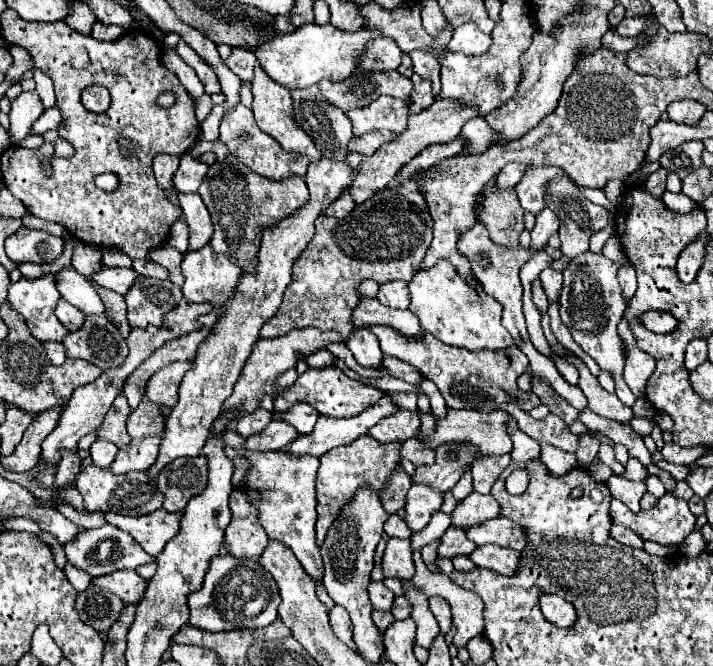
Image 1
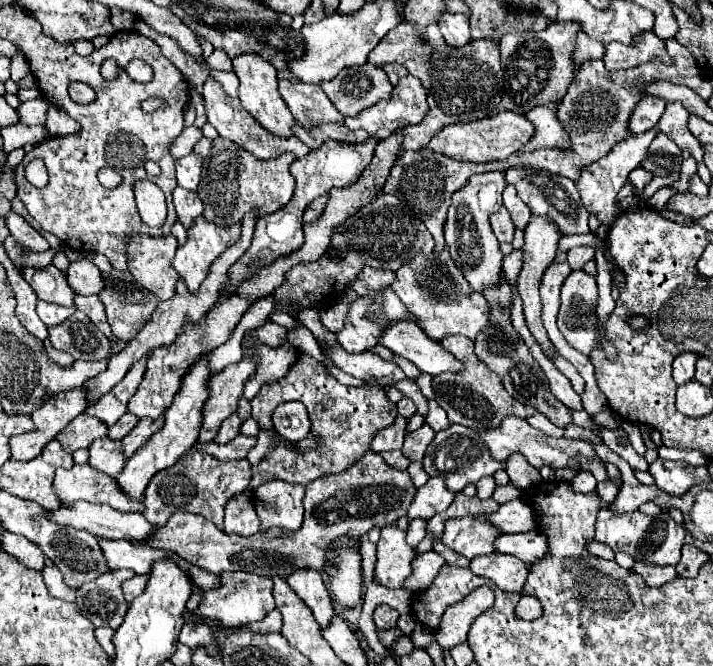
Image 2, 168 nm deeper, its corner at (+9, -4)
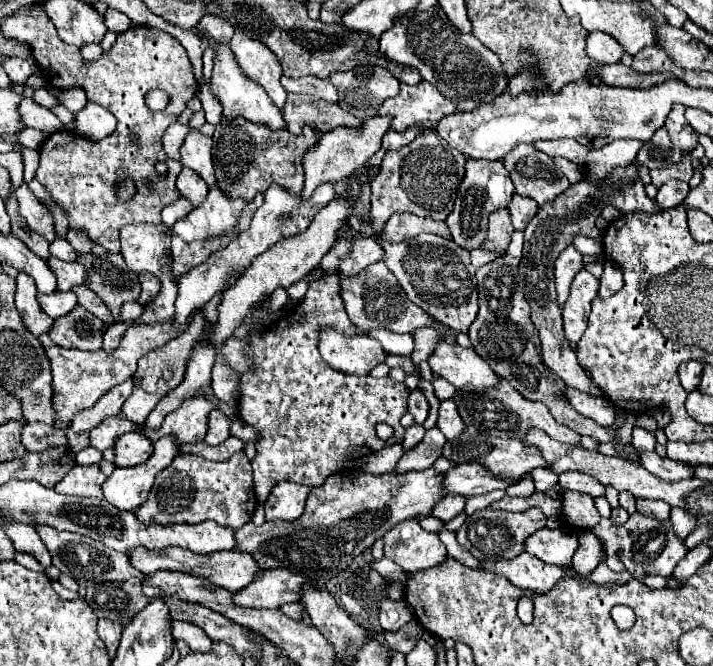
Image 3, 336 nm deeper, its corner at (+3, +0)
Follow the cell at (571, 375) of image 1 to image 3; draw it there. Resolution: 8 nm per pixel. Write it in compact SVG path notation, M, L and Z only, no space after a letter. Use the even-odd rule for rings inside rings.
M565 387L567 401L585 417L597 421L603 427L609 427L615 419L615 407L605 397L589 397L581 391L575 391L571 387Z

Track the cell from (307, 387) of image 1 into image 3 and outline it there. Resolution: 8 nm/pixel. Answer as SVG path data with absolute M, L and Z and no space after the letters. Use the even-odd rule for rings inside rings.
M335 273L313 281L301 303L289 307L273 327L251 337L247 355L255 361L257 369L253 375L241 375L239 417L261 433L261 439L257 441L257 455L251 461L259 503L265 503L271 487L279 481L317 487L331 473L357 467L359 459L353 459L351 449L367 447L377 451L403 441L405 429L399 419L407 411L407 387L391 381L389 377L351 377L331 369L323 363L317 349L319 331L325 327L353 331L353 335L361 333L347 319L339 295L339 277ZM377 423L391 425L395 429L393 437L387 441L379 439L375 433Z

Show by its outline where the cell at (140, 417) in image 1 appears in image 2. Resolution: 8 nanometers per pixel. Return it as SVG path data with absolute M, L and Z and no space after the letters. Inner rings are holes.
M125 413L115 425L111 425L109 427L109 433L107 433L107 437L109 439L123 439L133 427L137 425L137 417L135 415L129 415L129 413Z

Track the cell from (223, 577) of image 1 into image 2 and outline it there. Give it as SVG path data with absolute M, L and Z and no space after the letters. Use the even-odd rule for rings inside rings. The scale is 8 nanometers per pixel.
M225 573L221 575L221 587L217 591L203 591L201 607L197 607L197 619L213 619L223 627L239 627L253 621L261 621L269 611L275 609L273 581L269 577L253 573Z

